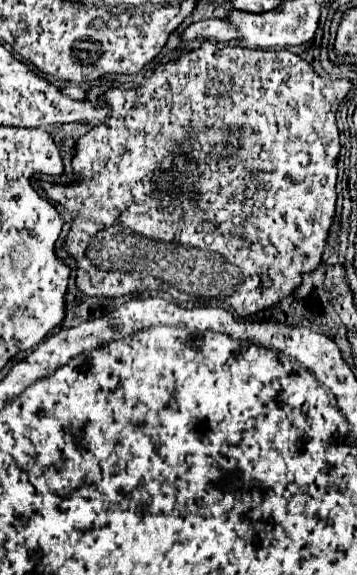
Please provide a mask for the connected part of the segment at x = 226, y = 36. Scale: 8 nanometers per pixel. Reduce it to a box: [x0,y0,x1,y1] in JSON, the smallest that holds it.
[182,18,238,42]

